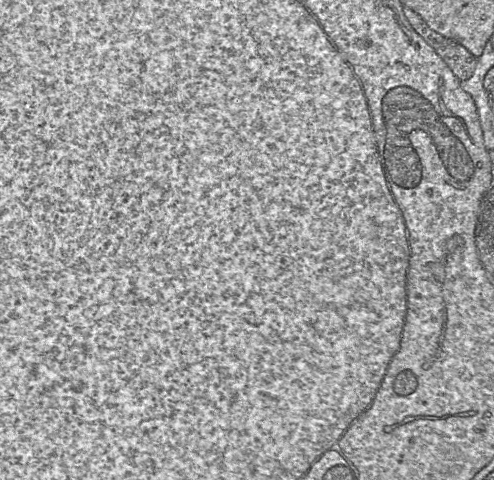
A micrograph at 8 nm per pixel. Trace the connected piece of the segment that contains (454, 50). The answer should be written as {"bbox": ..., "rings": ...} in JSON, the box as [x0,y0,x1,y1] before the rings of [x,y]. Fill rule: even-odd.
{"bbox":[403,7,478,80],"rings":[[[403,7],[403,11],[413,29],[436,51],[459,80],[468,80],[473,75],[478,58],[458,42],[431,29],[412,9]]]}

